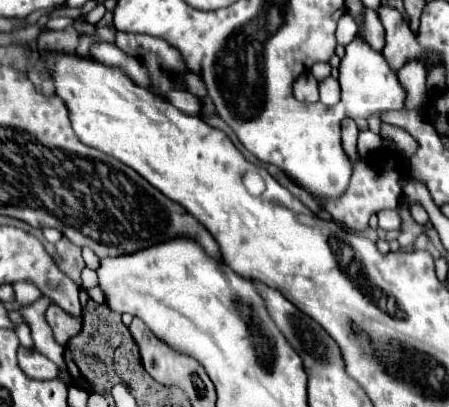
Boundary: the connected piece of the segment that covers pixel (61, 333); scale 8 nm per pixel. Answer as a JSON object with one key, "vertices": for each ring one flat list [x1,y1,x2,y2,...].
{"vertices":[[51,305,45,311,45,319,53,331,53,337,75,337,81,331,81,319,65,313,59,305]]}

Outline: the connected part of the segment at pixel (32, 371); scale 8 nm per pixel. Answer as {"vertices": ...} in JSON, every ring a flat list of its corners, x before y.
{"vertices":[[19,347,17,361,23,373,31,379,55,379,57,377,57,365,33,349]]}

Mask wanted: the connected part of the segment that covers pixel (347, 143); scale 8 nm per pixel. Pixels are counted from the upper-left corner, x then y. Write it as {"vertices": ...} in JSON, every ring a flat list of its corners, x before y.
{"vertices":[[343,119,343,125,341,125,341,137,343,137,343,149,345,153,349,153,349,159,359,159,359,153,357,153,357,125,353,119]]}

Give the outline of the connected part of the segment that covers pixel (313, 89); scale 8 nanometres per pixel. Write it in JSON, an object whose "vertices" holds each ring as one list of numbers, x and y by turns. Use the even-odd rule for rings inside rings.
{"vertices":[[303,73,301,77,297,77,297,81,293,83,293,95,297,101,317,101,319,93,315,77,311,73]]}

